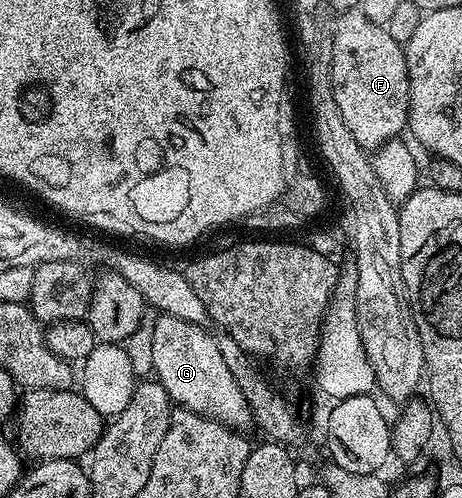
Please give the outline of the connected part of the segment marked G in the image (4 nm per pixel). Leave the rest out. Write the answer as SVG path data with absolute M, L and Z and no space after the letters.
M160 314L154 323L153 340L153 370L156 380L167 389L170 400L184 410L199 413L209 419L217 420L225 427L245 431L253 422L253 411L243 395L242 389L235 382L231 369L224 362L223 353L219 350L212 334L205 328L185 319Z

